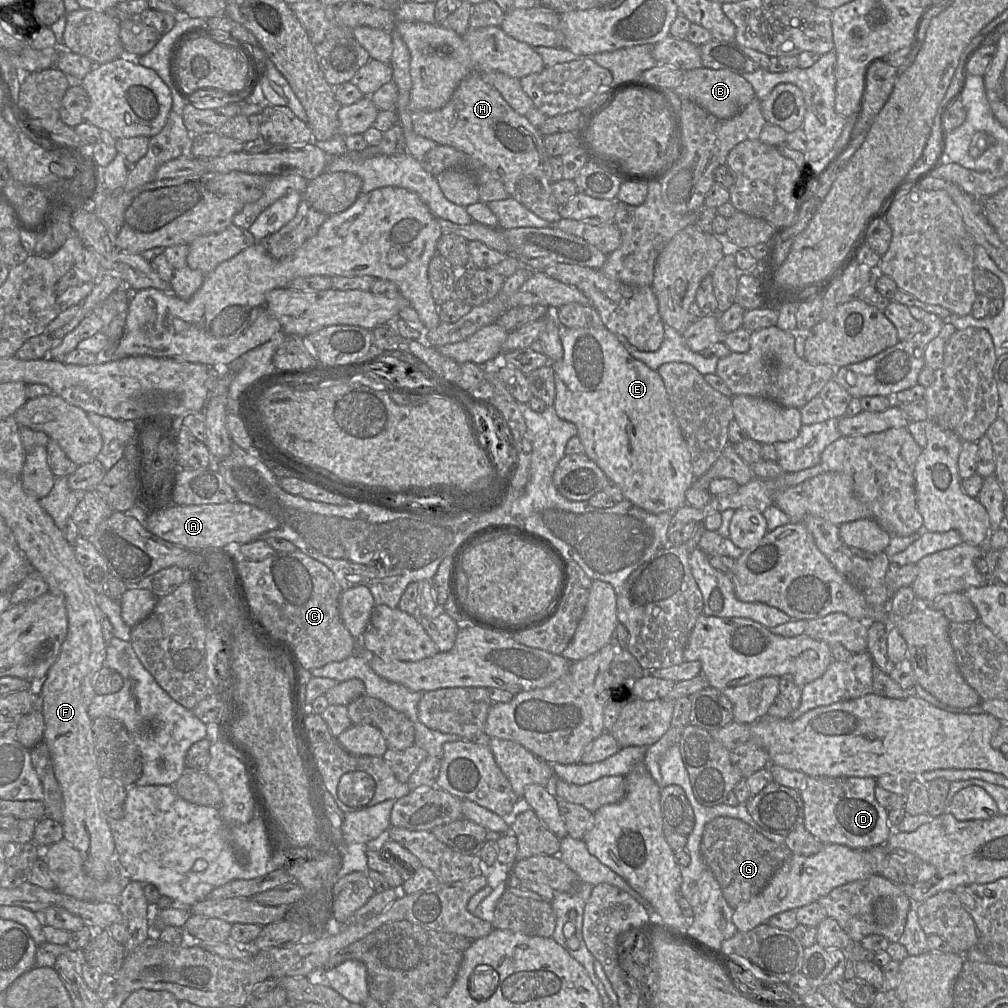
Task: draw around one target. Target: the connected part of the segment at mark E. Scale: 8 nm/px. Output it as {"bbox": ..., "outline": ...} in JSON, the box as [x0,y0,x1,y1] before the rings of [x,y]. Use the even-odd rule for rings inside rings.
{"bbox":[550,325,696,514],"outline":[[[604,325],[591,328],[562,328],[563,357],[550,362],[554,370],[554,409],[559,418],[572,422],[584,446],[584,453],[622,490],[624,499],[639,508],[658,514],[676,511],[686,504],[686,491],[696,480],[688,445],[673,413],[666,388],[658,371],[635,359],[617,335]]]}

